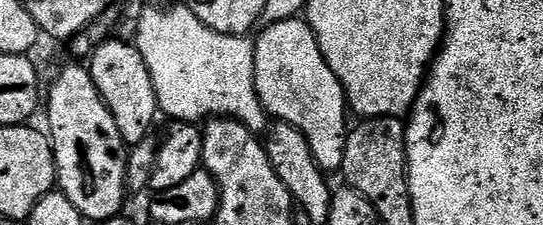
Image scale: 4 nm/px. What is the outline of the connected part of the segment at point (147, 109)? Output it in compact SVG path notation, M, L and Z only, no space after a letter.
M106 38L94 46L91 58L87 63L89 76L95 81L111 117L115 117L115 125L119 125L119 133L127 145L132 145L150 138L153 122L159 119L159 108L155 97L155 87L151 85L151 73L147 73L147 61L139 53L139 49L132 43L124 43L121 39Z

